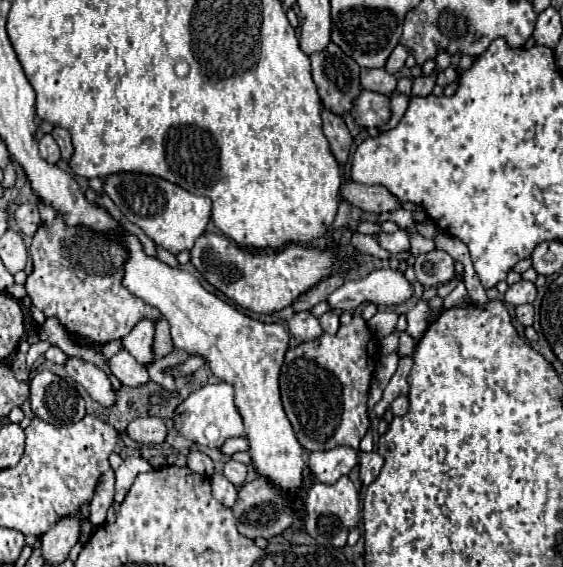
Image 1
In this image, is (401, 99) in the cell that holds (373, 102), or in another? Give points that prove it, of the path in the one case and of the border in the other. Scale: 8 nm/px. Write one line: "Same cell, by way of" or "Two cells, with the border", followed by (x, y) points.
Two cells, with the border (379, 129), (382, 126), (385, 126), (392, 117), (391, 102), (388, 100), (388, 98)

